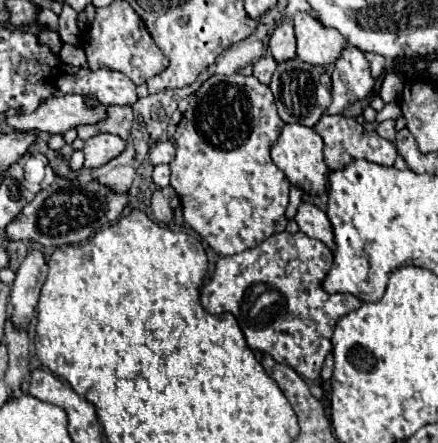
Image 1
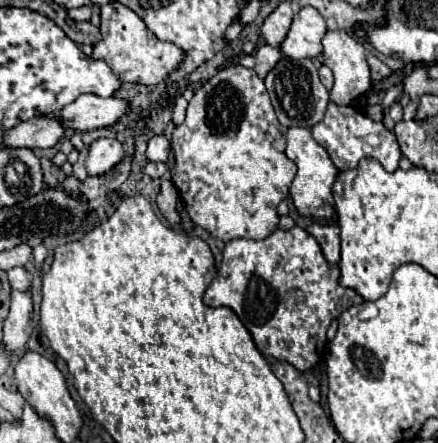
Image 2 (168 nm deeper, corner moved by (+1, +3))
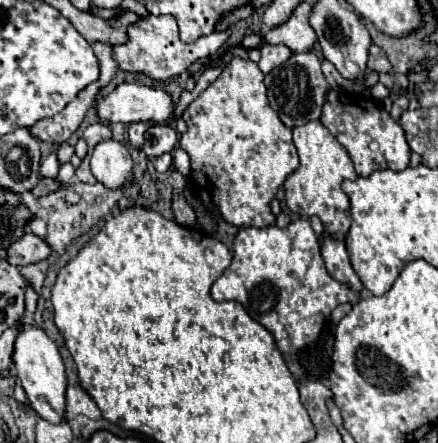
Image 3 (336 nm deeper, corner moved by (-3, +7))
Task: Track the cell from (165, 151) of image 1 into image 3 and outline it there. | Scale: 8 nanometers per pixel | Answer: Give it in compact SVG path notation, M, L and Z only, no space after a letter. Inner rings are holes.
M157 124L157 126L151 126L145 130L143 152L149 158L171 152L175 148L175 144L177 144L177 132L169 124Z

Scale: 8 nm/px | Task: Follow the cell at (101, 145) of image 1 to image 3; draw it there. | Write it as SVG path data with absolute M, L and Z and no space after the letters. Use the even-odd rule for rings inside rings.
M117 140L99 142L91 154L91 172L105 188L121 188L131 182L133 160L127 146Z

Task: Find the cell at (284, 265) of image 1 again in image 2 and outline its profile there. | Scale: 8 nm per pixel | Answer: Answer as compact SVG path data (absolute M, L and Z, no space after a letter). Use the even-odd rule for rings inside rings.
M303 228L275 230L265 240L231 240L223 250L217 276L205 290L203 302L211 308L231 308L243 326L251 332L257 350L263 356L285 360L301 372L313 370L325 352L325 334L329 324L349 306L363 298L345 286L339 286L339 268L331 266L319 242Z

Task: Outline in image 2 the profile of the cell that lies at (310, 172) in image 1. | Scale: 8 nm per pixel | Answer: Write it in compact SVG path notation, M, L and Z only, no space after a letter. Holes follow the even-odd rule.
M289 128L285 154L289 160L293 160L297 164L297 174L291 184L291 198L293 198L295 208L305 216L333 218L335 216L335 202L331 196L331 186L333 186L339 170L331 162L327 150L319 142L313 140L309 128Z

